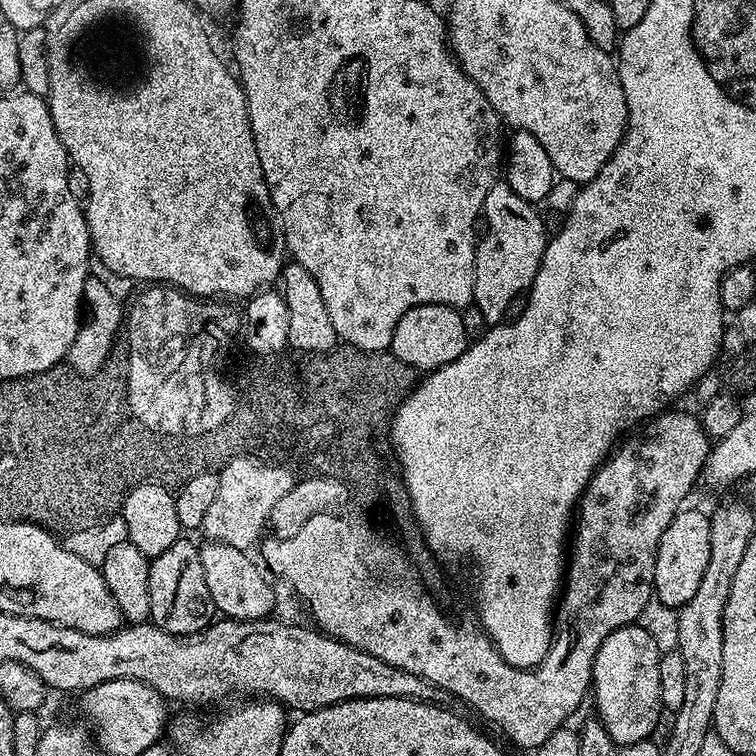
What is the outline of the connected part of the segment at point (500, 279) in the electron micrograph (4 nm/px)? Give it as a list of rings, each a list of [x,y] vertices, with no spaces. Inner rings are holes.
[[[497,182],[484,199],[483,219],[488,219],[488,233],[479,237],[476,245],[476,265],[474,266],[474,294],[472,304],[480,311],[480,316],[485,320],[485,325],[495,326],[509,315],[512,303],[523,297],[532,287],[534,278],[540,269],[544,251],[549,242],[549,234],[543,228],[543,218],[537,205],[519,197],[506,182]]]

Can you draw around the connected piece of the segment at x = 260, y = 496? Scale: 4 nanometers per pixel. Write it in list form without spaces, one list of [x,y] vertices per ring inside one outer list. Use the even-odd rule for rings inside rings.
[[[251,455],[234,457],[218,472],[218,495],[202,522],[203,535],[209,541],[217,540],[226,546],[252,550],[261,543],[265,535],[264,527],[269,527],[278,501],[282,495],[291,490],[294,483],[293,469],[276,462],[263,464],[263,459]],[[261,535],[261,536],[260,536]],[[253,547],[253,548],[252,548]]]

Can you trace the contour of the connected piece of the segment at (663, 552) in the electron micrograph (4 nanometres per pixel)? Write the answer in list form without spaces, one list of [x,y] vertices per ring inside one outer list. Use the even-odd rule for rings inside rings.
[[[685,506],[677,512],[676,517],[662,530],[662,538],[658,542],[658,554],[654,562],[654,586],[653,593],[668,607],[679,610],[683,604],[694,598],[698,586],[702,582],[702,573],[710,562],[710,516],[706,511],[699,512],[696,508]]]

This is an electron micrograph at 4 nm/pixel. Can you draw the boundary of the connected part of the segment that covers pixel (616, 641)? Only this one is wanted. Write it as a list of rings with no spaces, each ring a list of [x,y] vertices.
[[[639,623],[619,627],[599,647],[592,667],[592,698],[596,700],[597,717],[619,747],[647,740],[654,734],[652,732],[658,724],[663,707],[659,681],[661,655],[654,638]]]

